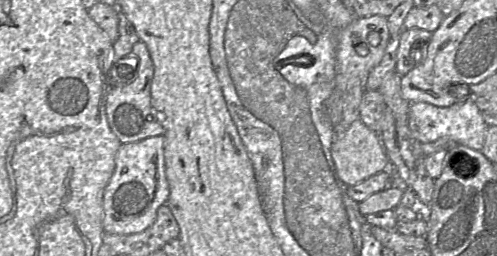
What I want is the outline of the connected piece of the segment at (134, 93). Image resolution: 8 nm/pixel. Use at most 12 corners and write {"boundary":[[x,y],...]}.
{"boundary":[[137,42],[127,84],[111,87],[106,115],[122,144],[165,134],[151,104],[154,64]]}

